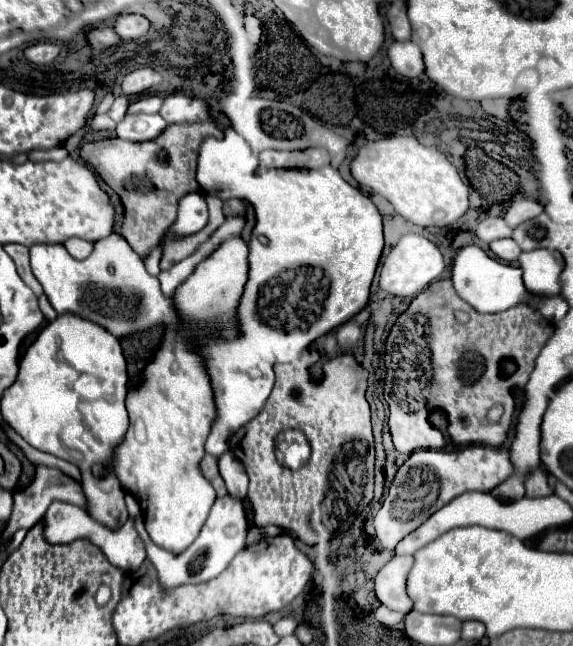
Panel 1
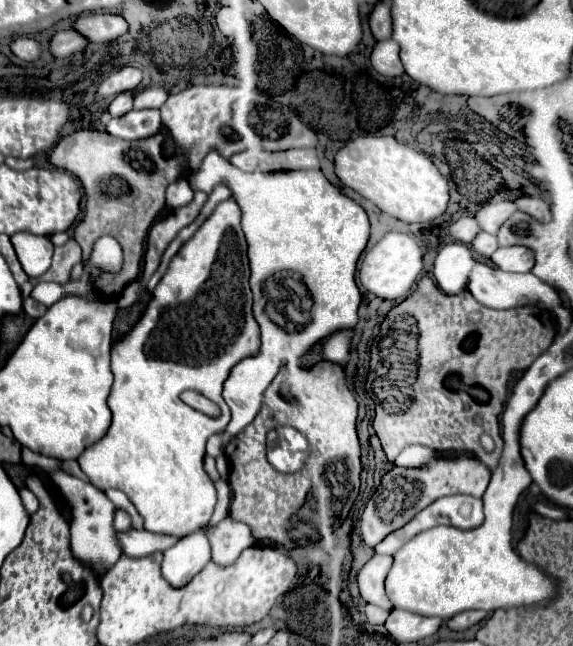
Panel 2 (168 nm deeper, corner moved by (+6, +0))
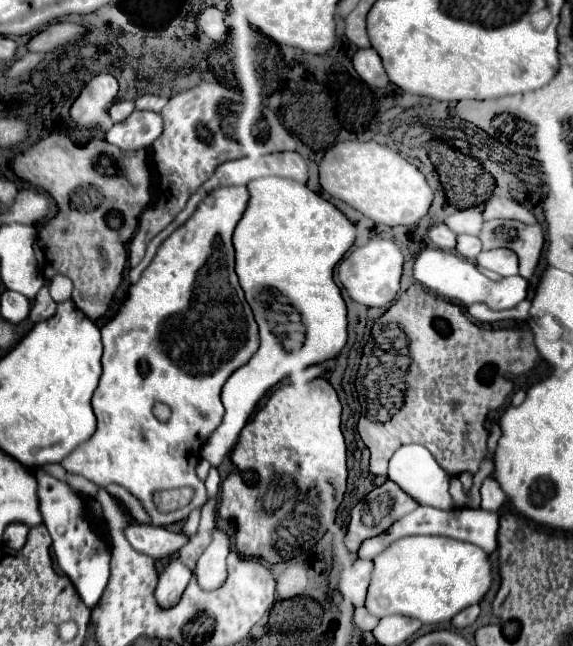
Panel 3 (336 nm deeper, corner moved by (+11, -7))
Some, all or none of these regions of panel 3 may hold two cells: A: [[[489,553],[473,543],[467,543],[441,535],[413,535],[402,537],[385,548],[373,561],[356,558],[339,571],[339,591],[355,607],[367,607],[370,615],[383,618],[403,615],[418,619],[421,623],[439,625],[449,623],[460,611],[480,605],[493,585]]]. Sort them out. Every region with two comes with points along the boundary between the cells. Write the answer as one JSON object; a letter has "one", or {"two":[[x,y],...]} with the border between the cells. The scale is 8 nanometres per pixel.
{"A":{"two":[[373,561],[373,568],[365,596],[365,606]]}}

